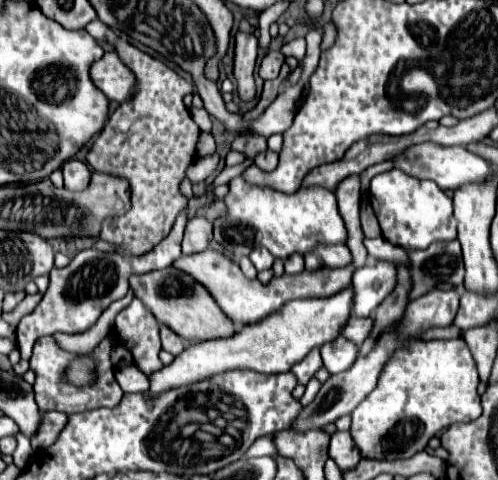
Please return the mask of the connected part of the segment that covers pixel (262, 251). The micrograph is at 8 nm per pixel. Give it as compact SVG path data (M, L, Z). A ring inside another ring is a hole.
M256 248L256 250L252 250L248 258L252 260L252 264L256 266L258 272L260 272L260 270L270 270L272 264L274 264L274 256L272 256L266 248Z

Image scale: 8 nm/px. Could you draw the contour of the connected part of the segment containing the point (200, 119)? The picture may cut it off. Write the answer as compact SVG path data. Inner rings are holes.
M192 108L190 114L194 122L198 125L201 131L211 132L212 121L209 113L205 108Z

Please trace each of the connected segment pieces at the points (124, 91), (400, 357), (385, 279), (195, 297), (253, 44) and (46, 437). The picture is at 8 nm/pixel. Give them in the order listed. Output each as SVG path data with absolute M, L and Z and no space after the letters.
M106 52L100 60L90 66L90 78L94 86L112 102L128 100L132 86L136 84L134 74L122 64L116 52Z
M462 338L456 340L412 340L406 348L394 352L384 372L380 374L378 386L356 406L350 414L352 426L350 436L358 446L362 458L370 460L406 460L416 452L424 450L428 440L438 432L446 430L456 422L472 422L482 414L478 394L478 368L468 344Z
M376 262L372 266L356 268L352 274L352 316L368 318L376 306L392 292L396 282L396 268L392 262Z
M174 266L148 272L144 276L132 276L130 290L134 292L136 298L142 300L142 304L154 314L154 318L160 324L166 324L188 344L214 340L214 338L228 338L236 332L234 322L228 320L228 316L224 316L216 300L212 300L212 294L208 292L208 288L204 288L204 284L200 284L198 280L192 280L192 276L188 276L186 272L180 272Z
M252 32L236 34L236 56L234 56L234 76L238 82L238 92L242 100L254 98L254 66L258 56L258 38Z
M44 412L42 416L44 416L44 420L40 420L40 432L36 432L36 436L32 436L34 450L44 450L44 448L52 446L68 418L62 412Z

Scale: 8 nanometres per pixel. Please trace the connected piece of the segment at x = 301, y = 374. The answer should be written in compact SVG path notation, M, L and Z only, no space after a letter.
M314 348L314 350L304 358L304 360L296 362L296 364L292 366L290 372L294 372L298 384L306 386L306 384L310 382L310 378L316 374L316 370L318 370L320 366L322 366L322 358L320 358L320 352Z

